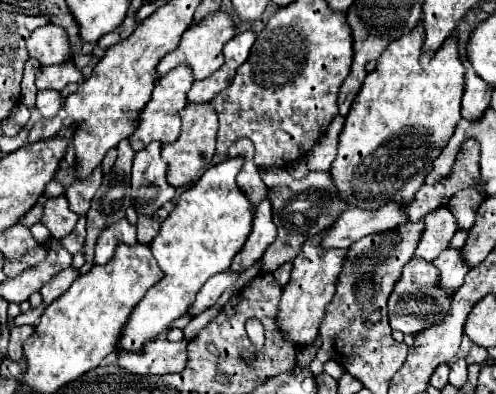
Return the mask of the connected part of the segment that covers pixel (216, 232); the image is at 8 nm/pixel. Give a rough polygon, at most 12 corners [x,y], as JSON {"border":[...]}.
{"border":[[242,156],[178,196],[150,246],[166,276],[118,348],[136,352],[230,268],[254,206]]}

